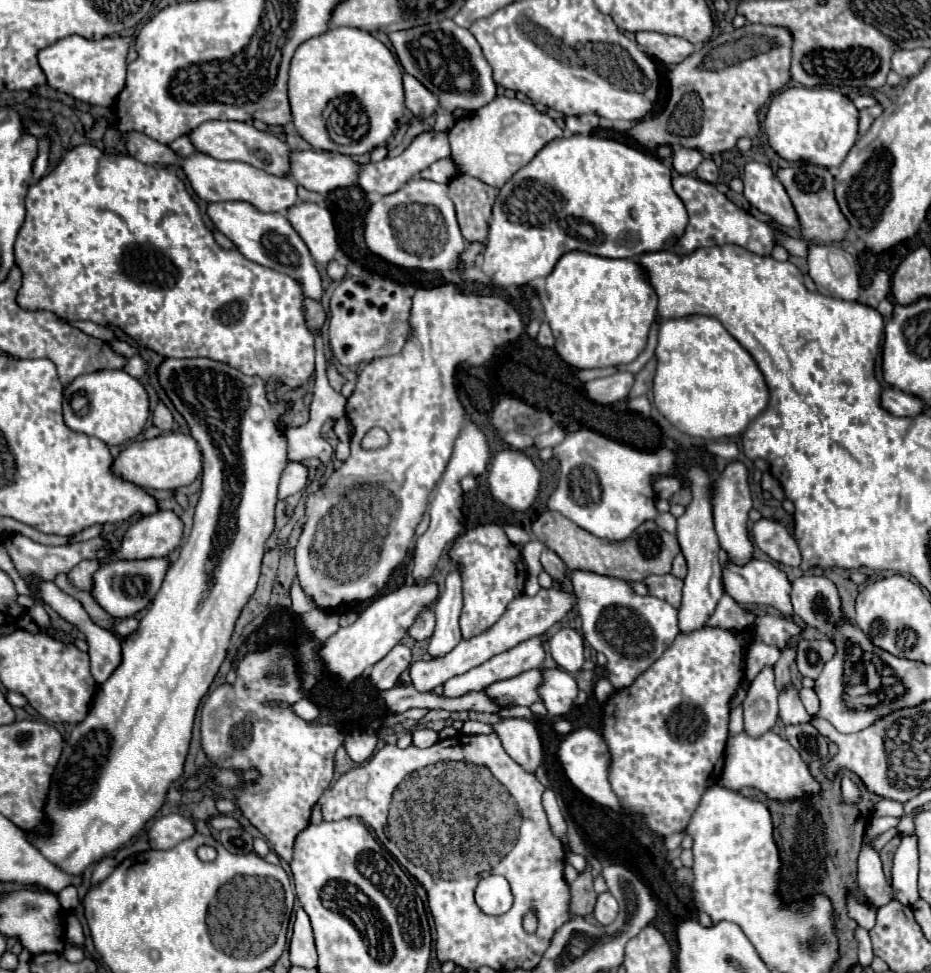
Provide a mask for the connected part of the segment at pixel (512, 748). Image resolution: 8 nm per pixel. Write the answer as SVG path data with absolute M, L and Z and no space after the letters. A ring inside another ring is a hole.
M508 718L494 724L494 728L510 758L516 760L526 772L536 774L542 766L542 744L536 726L530 720Z

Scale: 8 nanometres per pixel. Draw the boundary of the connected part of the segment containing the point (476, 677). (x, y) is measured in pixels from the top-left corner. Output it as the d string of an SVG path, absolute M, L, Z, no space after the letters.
M530 638L526 642L520 642L518 646L490 658L488 662L472 668L470 672L462 676L454 676L444 684L444 698L460 698L462 694L484 690L486 686L506 680L512 676L518 676L526 670L540 668L544 660L544 648L540 638Z

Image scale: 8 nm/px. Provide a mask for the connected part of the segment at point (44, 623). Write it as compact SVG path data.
M40 603L35 604L34 606L28 609L28 614L31 618L43 629L49 629L51 626L51 619L43 605Z

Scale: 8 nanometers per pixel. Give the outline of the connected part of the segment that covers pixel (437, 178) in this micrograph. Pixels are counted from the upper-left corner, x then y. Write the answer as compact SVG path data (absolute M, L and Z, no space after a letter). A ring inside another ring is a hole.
M444 158L444 160L434 162L430 168L422 170L420 176L426 180L434 180L434 182L450 182L450 178L456 176L456 166L452 164L450 158Z

